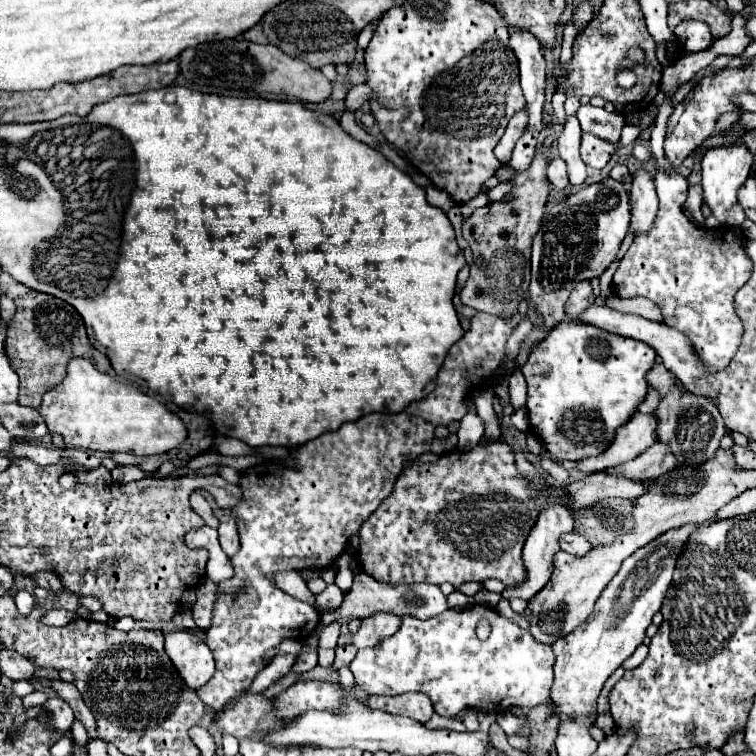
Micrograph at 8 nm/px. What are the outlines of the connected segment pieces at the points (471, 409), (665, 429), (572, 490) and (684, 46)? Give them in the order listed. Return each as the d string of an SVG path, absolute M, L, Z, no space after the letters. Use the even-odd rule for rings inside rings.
M468 401L468 413L462 417L460 429L458 429L458 449L472 451L480 443L484 429L486 429L486 423L478 417L474 401Z
M654 365L648 371L646 381L652 389L656 389L660 393L660 403L654 411L654 415L658 419L656 439L660 443L668 445L672 449L672 453L680 459L682 465L700 465L700 463L704 463L704 459L712 459L712 455L720 447L720 439L726 433L718 407L706 397L698 397L688 391L682 391L676 385L676 377L664 365Z
M592 473L586 479L566 485L564 491L570 495L574 503L574 511L580 511L580 507L590 507L606 497L622 497L636 501L640 495L646 493L646 485L644 481L626 479L622 475Z
M682 21L676 29L674 29L678 47L682 53L698 53L698 51L706 51L712 45L712 35L706 23L702 21Z

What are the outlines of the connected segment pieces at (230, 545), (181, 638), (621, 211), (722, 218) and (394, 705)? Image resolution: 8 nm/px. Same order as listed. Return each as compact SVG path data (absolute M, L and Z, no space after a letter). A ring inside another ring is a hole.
M224 513L224 517L220 519L220 527L218 527L218 533L220 533L220 545L224 549L224 553L228 557L234 557L234 553L238 553L240 549L240 541L238 541L238 531L236 531L236 521L232 517L232 513Z
M176 631L166 635L166 653L184 683L200 689L214 675L214 657L208 645L192 631Z
M616 179L588 185L578 193L546 209L542 227L532 245L532 281L528 287L530 305L542 315L542 325L532 327L524 337L522 349L532 351L564 317L564 305L576 283L600 277L614 261L628 231L630 205L628 193Z
M726 143L722 147L712 147L702 157L702 187L704 187L704 201L712 209L712 215L722 225L742 225L746 215L742 205L738 203L736 195L738 189L744 185L744 181L750 176L750 169L754 165L754 155L748 151L746 143Z
M404 693L396 697L382 697L382 695L370 695L368 705L372 709L380 709L392 715L404 715L418 723L426 723L432 715L432 701L420 693Z

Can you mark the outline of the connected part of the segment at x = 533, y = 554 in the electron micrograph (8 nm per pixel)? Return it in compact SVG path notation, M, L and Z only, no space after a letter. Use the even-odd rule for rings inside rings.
M546 507L544 511L540 511L540 519L536 521L534 529L530 531L530 535L526 539L526 545L524 545L524 553L522 553L524 569L526 569L526 579L520 585L506 587L502 591L501 596L504 599L518 597L518 599L530 601L538 591L542 591L544 585L552 577L552 571L554 571L554 555L560 551L560 537L564 533L574 533L574 529L576 529L574 527L574 517L572 517L572 513L566 507Z

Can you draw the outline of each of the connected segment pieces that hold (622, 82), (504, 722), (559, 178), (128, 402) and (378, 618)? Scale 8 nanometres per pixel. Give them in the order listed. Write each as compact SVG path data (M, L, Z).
M624 65L624 67L620 69L620 73L616 75L616 81L618 81L618 85L624 87L624 89L628 89L628 87L632 87L632 85L636 83L636 75L634 75L634 71L630 69L630 65Z
M506 711L506 713L498 713L498 721L496 723L504 729L506 735L514 735L514 733L518 733L520 729L524 729L528 725L528 719L514 717L512 713Z
M556 157L556 159L550 163L550 167L548 167L548 179L550 179L550 183L554 185L554 189L558 189L558 191L564 191L564 189L568 187L566 163L564 163L560 157Z
M84 357L68 361L64 381L44 393L40 411L50 433L62 435L66 447L76 449L156 455L178 447L188 435L184 423L164 403L136 387L116 381L108 373L100 373Z
M374 615L362 623L360 633L354 635L354 645L358 649L378 645L384 637L394 635L394 631L400 627L400 619L394 615Z

